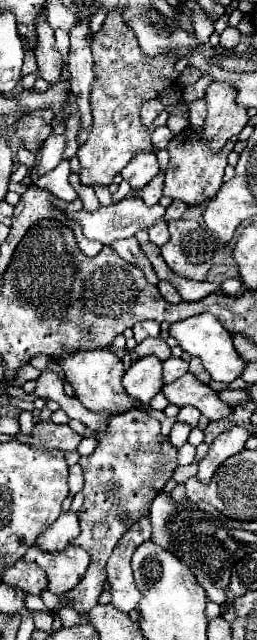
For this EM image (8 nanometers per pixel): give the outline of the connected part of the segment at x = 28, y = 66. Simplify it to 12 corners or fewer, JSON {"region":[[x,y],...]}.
{"region":[[23,39],[25,45],[25,63],[21,75],[29,75],[37,71],[29,41]]}

